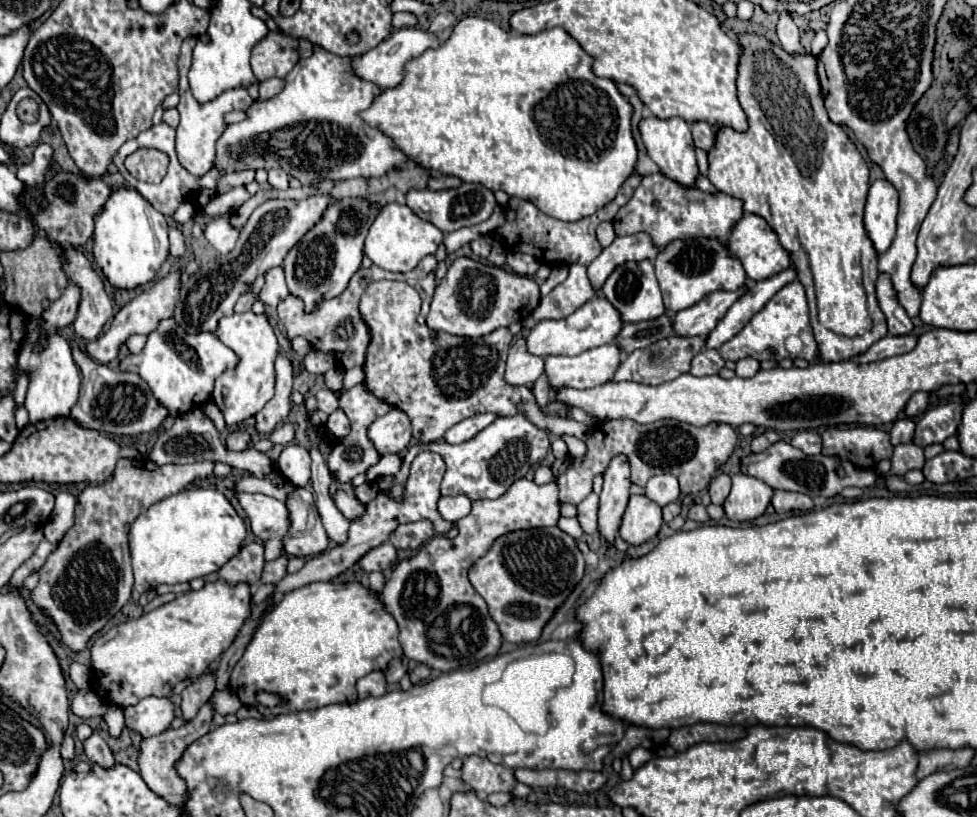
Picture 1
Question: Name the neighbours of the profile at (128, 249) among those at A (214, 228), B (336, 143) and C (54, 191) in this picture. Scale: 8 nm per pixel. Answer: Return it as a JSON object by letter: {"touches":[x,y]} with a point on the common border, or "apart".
{"A":"apart","B":{"touches":[139,193]},"C":{"touches":[98,213]}}

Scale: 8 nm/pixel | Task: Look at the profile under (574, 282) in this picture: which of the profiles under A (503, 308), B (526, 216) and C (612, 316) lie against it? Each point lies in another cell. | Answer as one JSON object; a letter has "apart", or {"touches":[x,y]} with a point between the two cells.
{"A":{"touches":[536,305]},"B":{"touches":[578,264]},"C":{"touches":[570,313]}}

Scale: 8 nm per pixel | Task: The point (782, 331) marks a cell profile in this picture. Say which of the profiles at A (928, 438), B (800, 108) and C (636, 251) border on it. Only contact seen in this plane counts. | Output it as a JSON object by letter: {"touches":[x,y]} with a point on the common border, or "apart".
{"A":"apart","B":{"touches":[809,317]},"C":"apart"}

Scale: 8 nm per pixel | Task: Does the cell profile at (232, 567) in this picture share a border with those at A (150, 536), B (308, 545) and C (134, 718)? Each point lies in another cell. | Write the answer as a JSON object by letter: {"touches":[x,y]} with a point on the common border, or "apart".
{"A":{"touches":[229,558]},"B":"apart","C":"apart"}

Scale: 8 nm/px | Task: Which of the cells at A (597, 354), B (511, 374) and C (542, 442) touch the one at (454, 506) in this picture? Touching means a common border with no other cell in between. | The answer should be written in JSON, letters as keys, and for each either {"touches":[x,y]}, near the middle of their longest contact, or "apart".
{"A":"apart","B":"apart","C":{"touches":[457,494]}}

